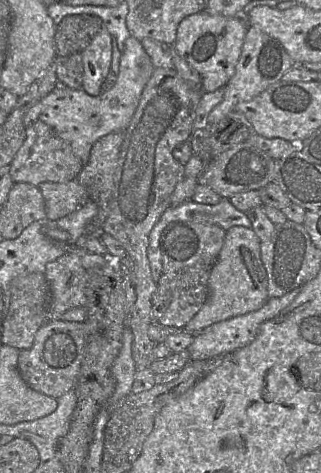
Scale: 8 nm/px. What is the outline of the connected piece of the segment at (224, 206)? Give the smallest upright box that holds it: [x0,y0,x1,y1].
[147,199,252,284]

